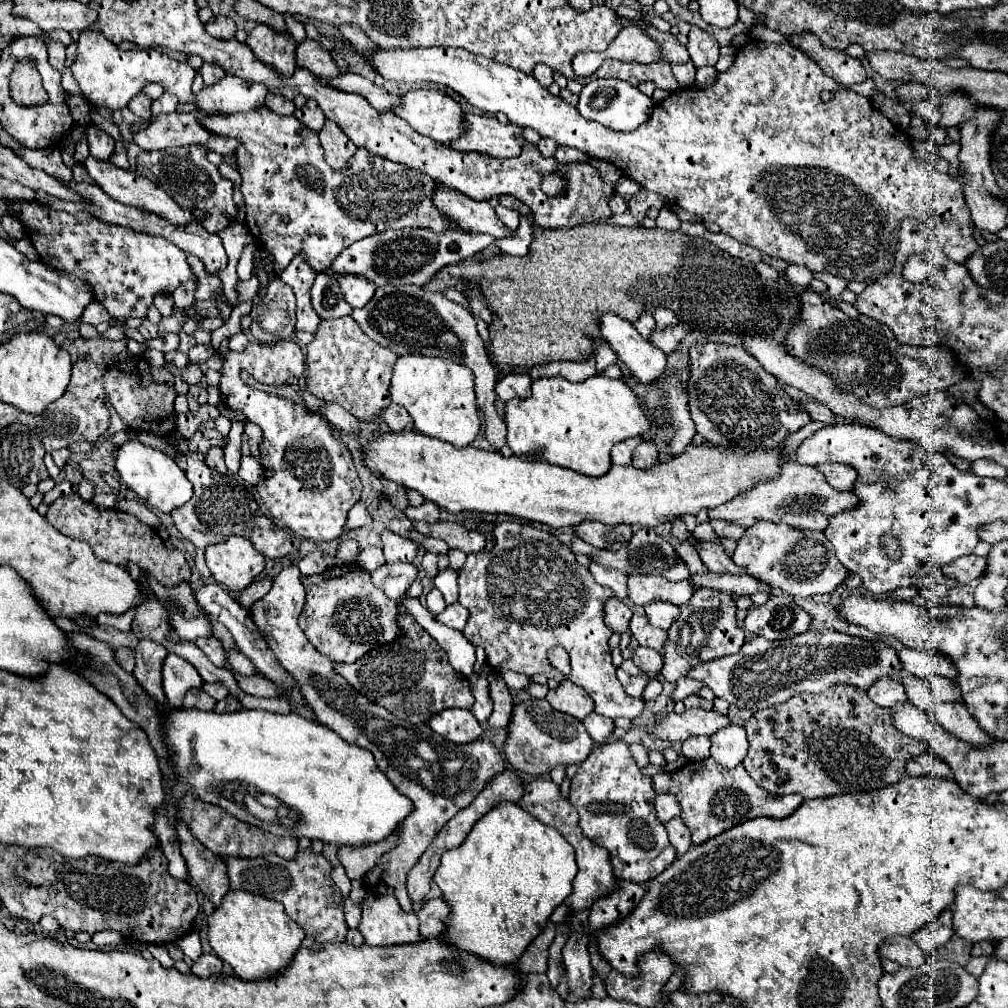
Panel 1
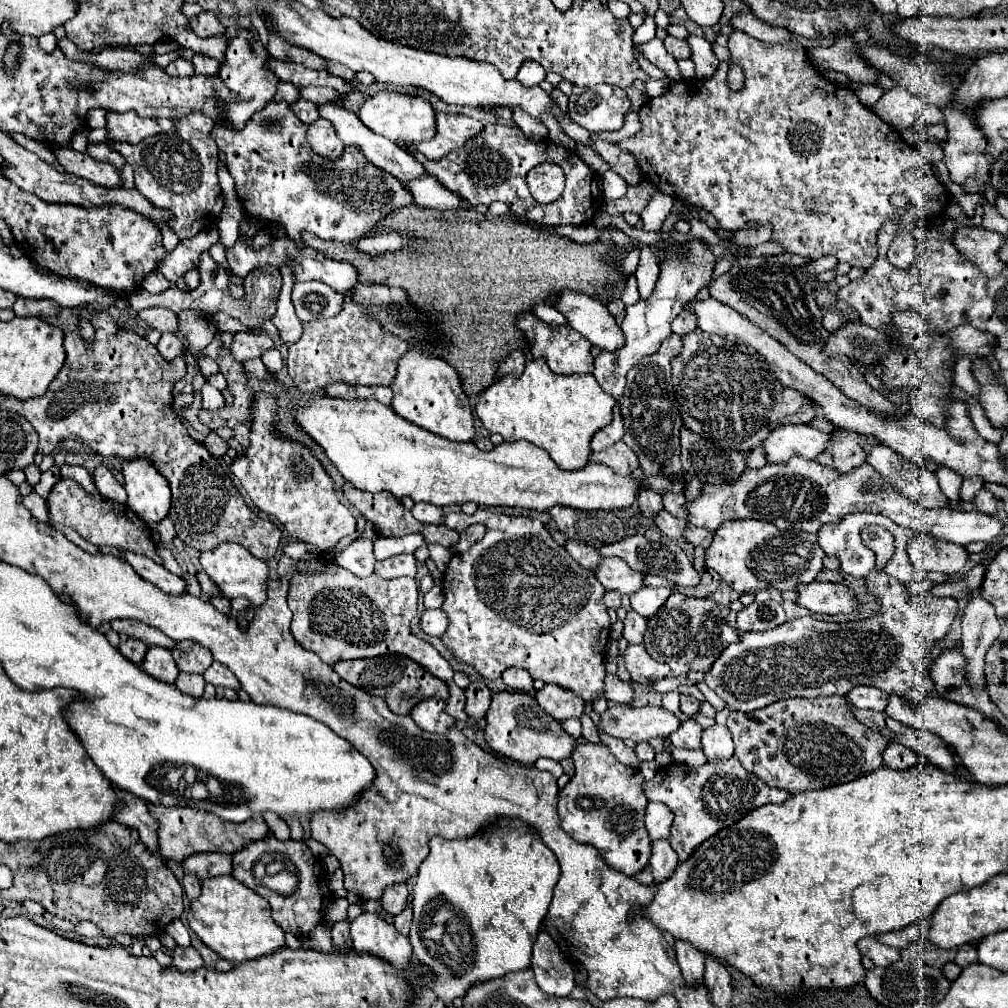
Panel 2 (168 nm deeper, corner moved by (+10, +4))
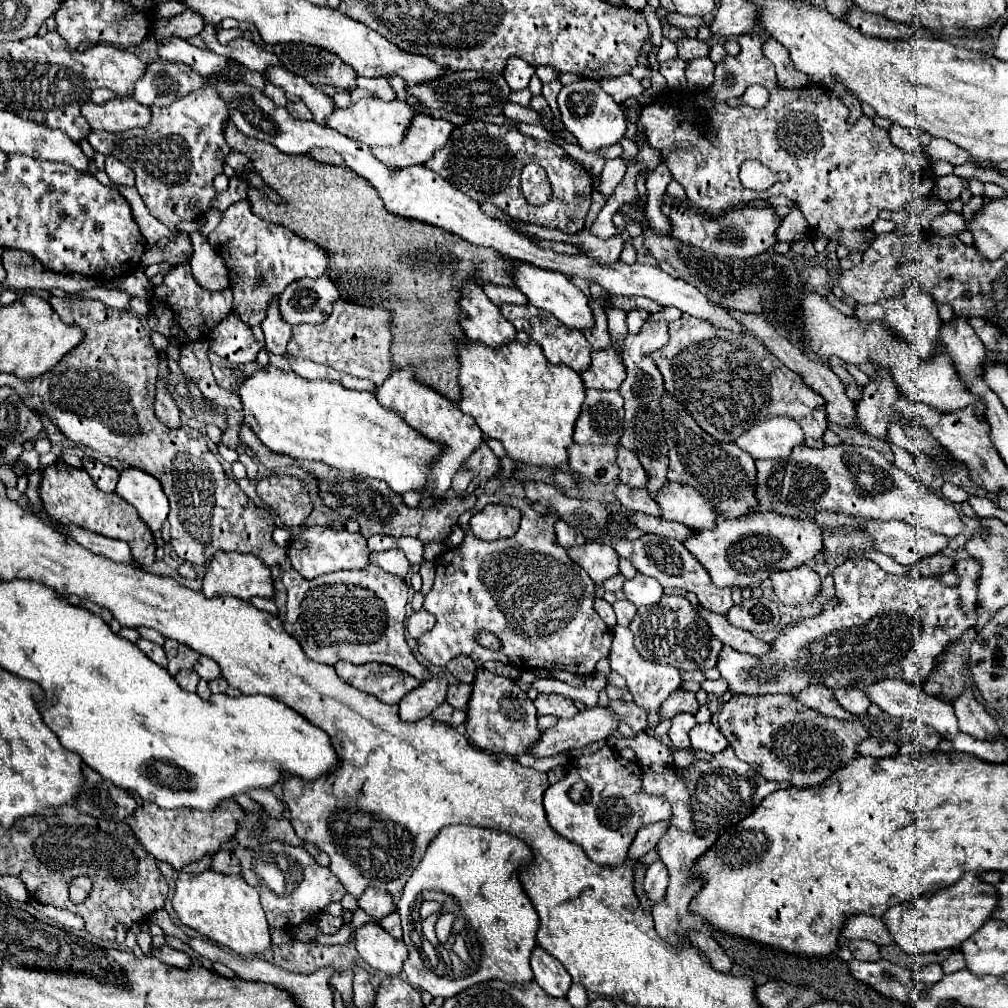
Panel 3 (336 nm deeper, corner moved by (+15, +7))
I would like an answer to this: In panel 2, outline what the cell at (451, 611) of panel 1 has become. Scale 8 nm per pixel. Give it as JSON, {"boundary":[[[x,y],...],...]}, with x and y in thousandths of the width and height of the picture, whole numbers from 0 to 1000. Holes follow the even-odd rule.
{"boundary":[[[439,604],[422,606],[420,612],[418,612],[418,624],[424,630],[430,630],[430,632],[438,632],[441,628],[443,620],[445,620],[445,614],[441,612],[441,606]]]}

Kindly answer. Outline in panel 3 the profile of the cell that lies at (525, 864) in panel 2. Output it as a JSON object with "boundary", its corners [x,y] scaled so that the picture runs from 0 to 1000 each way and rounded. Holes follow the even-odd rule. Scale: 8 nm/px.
{"boundary":[[[444,819],[431,831],[431,835],[427,835],[415,861],[401,879],[397,893],[393,895],[393,905],[399,911],[399,933],[407,944],[405,952],[401,954],[401,966],[411,980],[419,980],[429,988],[446,990],[470,976],[484,972],[520,976],[530,970],[526,960],[526,946],[532,938],[534,907],[514,873],[514,863],[520,859],[520,855],[524,855],[524,851],[526,843],[514,831],[508,831],[496,823],[472,819]],[[421,885],[440,885],[454,893],[458,909],[464,913],[476,935],[476,954],[472,964],[446,970],[433,968],[427,960],[421,958],[417,942],[407,933],[409,907]]]}

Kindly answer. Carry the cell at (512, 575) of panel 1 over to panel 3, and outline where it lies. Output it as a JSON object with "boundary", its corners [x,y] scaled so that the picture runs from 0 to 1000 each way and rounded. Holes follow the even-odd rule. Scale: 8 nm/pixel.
{"boundary":[[[494,486],[476,490],[470,504],[456,512],[462,534],[454,544],[442,546],[433,554],[431,581],[421,593],[421,605],[433,609],[433,619],[415,635],[415,647],[427,659],[442,661],[450,651],[462,649],[468,655],[510,659],[516,665],[552,663],[583,671],[595,653],[603,653],[607,625],[587,601],[589,577],[552,538],[552,516],[552,510],[536,510],[524,496],[502,492]],[[484,492],[488,492],[488,498],[508,500],[518,508],[518,520],[510,532],[480,538],[468,530],[464,516],[472,504],[484,500]],[[476,623],[490,627],[498,635],[498,643],[478,643],[472,637]]]}

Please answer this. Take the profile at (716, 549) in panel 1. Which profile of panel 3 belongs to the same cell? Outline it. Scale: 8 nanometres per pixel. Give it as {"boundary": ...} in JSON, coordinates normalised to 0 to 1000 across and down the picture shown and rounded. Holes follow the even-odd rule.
{"boundary":[[[613,478],[609,484],[609,492],[625,508],[639,508],[639,510],[655,512],[655,504],[651,498],[647,498],[643,486],[625,486],[625,482],[619,482],[617,478]]]}

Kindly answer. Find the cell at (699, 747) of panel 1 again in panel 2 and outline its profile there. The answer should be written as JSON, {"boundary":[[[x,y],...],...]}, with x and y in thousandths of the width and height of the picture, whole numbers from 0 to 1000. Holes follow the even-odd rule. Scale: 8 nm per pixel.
{"boundary":[[[680,715],[676,717],[676,721],[664,731],[668,741],[676,741],[676,743],[691,743],[693,735],[695,735],[695,719],[689,715]]]}

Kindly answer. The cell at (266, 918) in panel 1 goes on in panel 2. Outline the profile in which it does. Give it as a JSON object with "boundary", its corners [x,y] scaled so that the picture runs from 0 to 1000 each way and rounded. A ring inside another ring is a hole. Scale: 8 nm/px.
{"boundary":[[[229,868],[211,870],[199,876],[199,890],[189,896],[188,920],[207,941],[231,957],[267,947],[283,938],[283,926],[271,914],[267,894],[247,884]]]}

